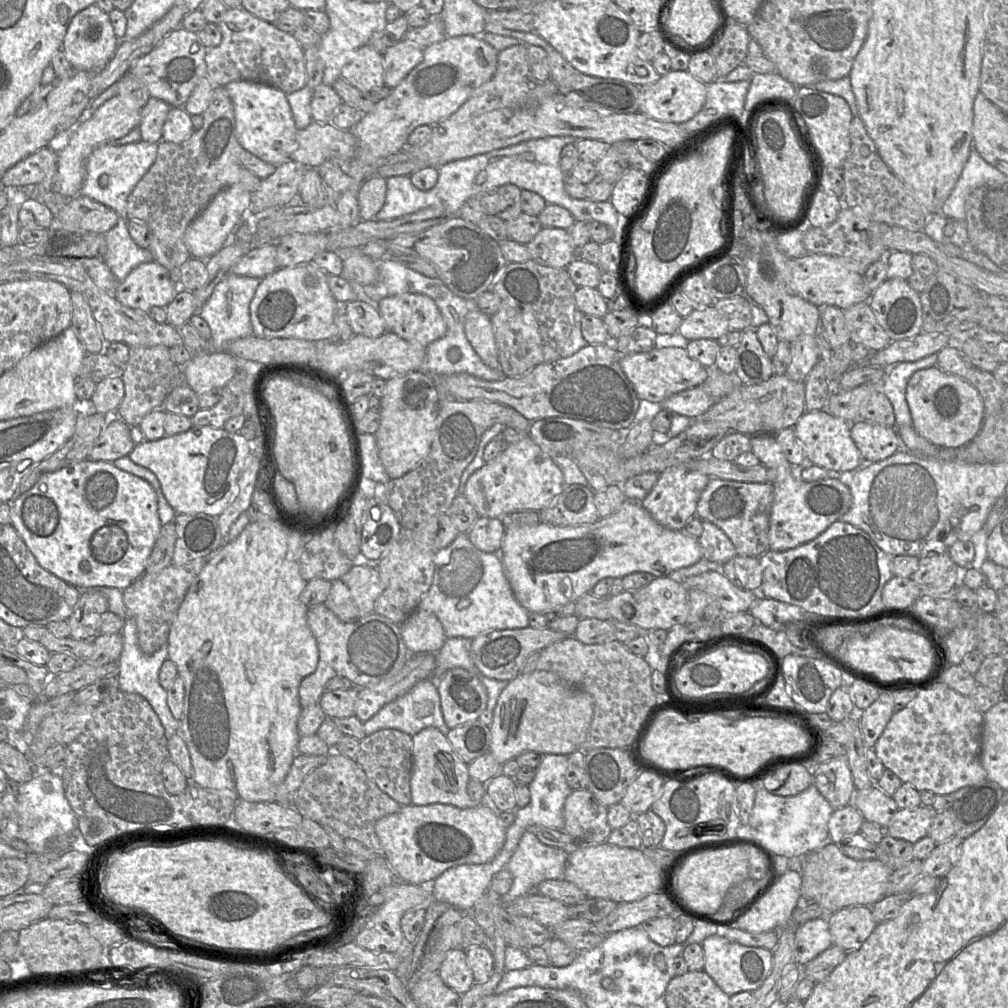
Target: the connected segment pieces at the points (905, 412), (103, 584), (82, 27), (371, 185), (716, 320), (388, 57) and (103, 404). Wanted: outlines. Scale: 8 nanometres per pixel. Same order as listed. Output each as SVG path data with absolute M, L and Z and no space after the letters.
M934 353L916 361L900 362L893 367L884 367L882 392L892 404L895 427L912 425L909 406L905 397L907 383L914 372L936 365L937 356L937 353Z
M89 458L71 463L57 471L43 474L30 490L16 495L9 503L11 525L19 533L40 566L81 591L99 588L125 590L141 578L146 571L148 558L162 527L158 515L157 496L147 481L117 468L112 462L94 461Z
M95 4L84 8L72 18L62 50L74 70L97 72L107 65L119 43L120 39L114 33L109 14Z
M372 176L366 179L358 192L358 208L361 220L372 220L382 209L386 199L386 179Z
M714 306L693 309L686 318L682 319L678 332L688 341L699 339L717 340L729 331L726 318Z
M400 40L383 53L384 84L393 89L423 60L424 48L415 42Z
M121 375L106 377L96 384L90 399L91 411L114 416L124 397L125 387Z

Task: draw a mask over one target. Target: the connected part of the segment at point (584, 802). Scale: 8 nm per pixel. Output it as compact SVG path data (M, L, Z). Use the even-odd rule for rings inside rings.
M588 789L573 790L564 803L563 814L563 831L572 836L580 845L604 843L612 831L607 819L608 808L600 803Z

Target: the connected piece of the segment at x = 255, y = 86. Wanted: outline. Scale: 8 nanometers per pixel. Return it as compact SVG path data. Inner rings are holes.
M233 81L224 88L233 103L236 135L242 148L274 166L290 160L296 145L297 128L286 93L252 81Z

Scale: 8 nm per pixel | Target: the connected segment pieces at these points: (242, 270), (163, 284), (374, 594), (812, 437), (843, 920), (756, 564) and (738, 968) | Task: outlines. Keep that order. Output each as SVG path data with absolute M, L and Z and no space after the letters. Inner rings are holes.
M277 242L259 245L243 256L232 268L231 272L254 278L264 278L278 269Z
M156 261L145 262L133 268L126 278L118 283L114 297L123 305L132 309L148 312L154 306L166 308L178 293L178 283L171 280L169 271Z
M353 565L332 586L324 605L342 622L356 621L374 612L374 605L382 593L382 581L377 568Z
M827 410L806 411L792 428L796 438L803 447L806 461L809 464L836 472L854 472L866 464L850 436L850 422L831 415Z
M849 906L827 917L833 945L844 951L858 950L871 935L877 923L871 906Z
M735 556L721 566L721 572L735 586L752 592L759 592L763 573L759 558Z
M713 935L701 943L704 952L704 969L720 989L728 996L740 992L754 992L770 975L773 966L772 951L747 947L733 942L723 935Z

